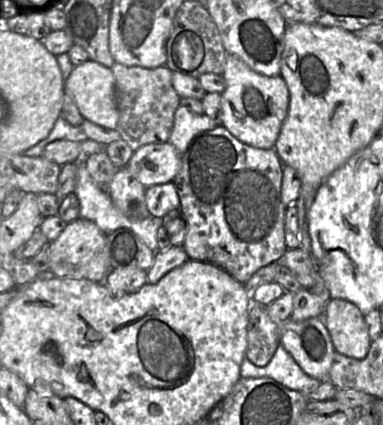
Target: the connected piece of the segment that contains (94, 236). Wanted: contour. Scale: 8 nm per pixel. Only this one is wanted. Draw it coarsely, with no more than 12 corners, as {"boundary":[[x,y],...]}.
{"boundary":[[78,218],[47,245],[50,274],[102,280],[107,235]]}

